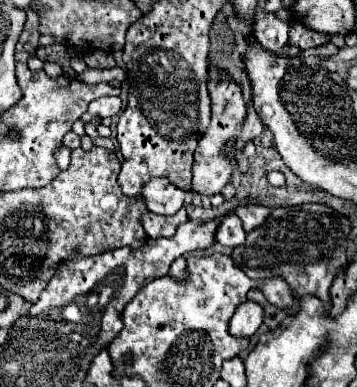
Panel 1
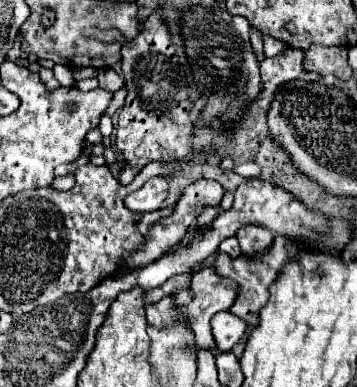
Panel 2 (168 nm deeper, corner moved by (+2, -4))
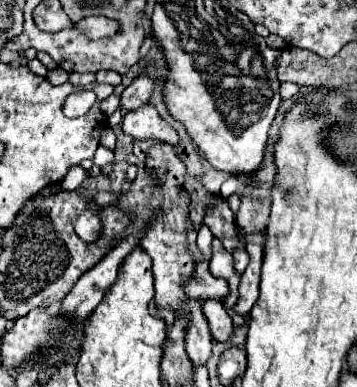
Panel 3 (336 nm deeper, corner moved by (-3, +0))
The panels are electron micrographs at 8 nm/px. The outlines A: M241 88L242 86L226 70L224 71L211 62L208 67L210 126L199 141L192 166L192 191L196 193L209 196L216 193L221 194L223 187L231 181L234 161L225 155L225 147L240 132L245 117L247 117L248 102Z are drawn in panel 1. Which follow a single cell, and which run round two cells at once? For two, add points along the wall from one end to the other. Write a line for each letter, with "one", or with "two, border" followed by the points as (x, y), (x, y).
A: one

